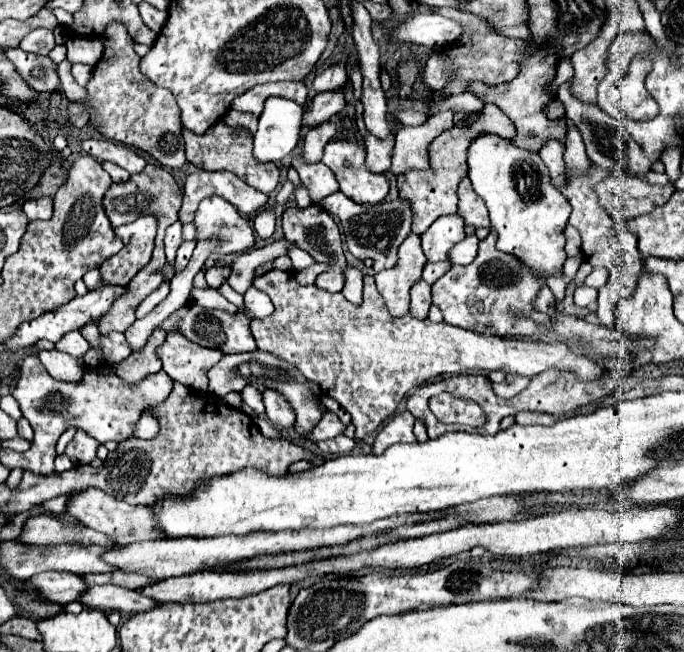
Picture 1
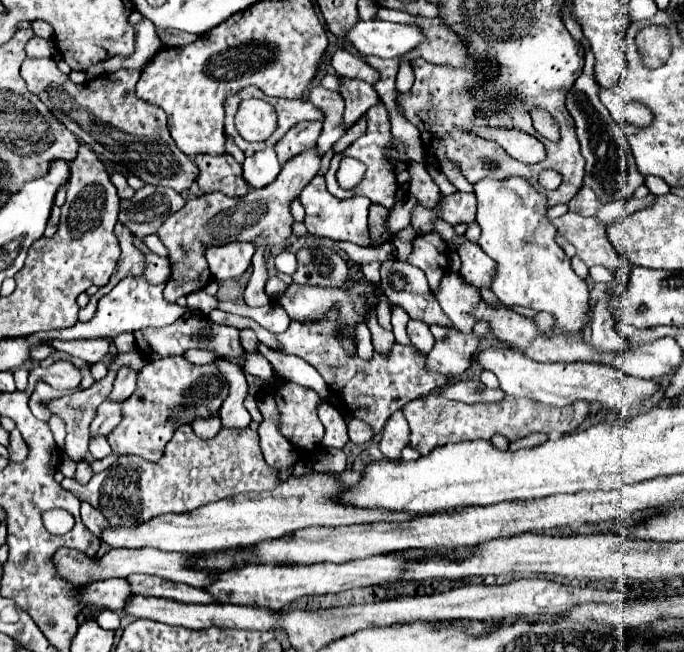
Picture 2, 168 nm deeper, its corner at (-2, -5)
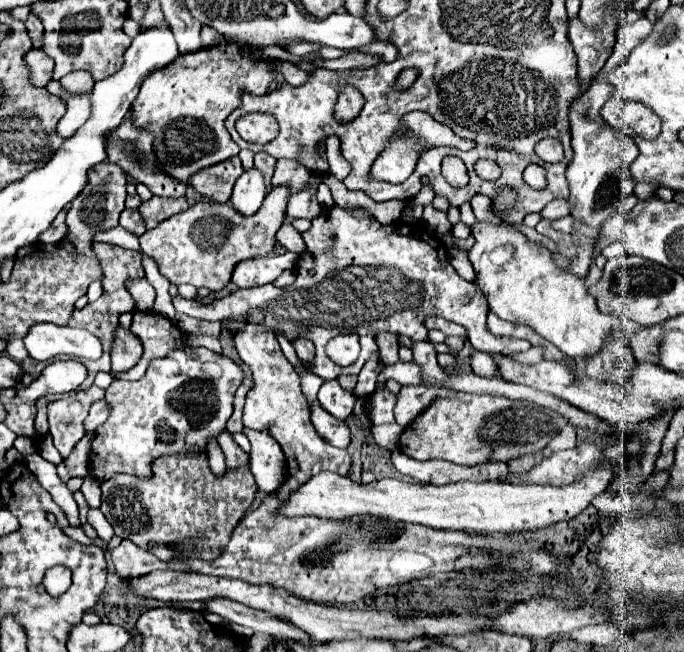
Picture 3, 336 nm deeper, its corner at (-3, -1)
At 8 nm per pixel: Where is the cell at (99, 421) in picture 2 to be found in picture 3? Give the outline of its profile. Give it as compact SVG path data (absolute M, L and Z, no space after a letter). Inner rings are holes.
M85 434L77 446L75 452L65 458L65 464L69 466L71 476L87 476L87 464L89 464L89 444L93 442L93 434Z

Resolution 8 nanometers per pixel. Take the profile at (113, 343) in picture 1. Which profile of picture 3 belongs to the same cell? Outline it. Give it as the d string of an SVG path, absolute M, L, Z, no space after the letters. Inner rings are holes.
M35 324L23 338L25 348L35 360L49 360L57 354L75 358L97 360L103 354L101 340L83 328L57 326L57 324Z

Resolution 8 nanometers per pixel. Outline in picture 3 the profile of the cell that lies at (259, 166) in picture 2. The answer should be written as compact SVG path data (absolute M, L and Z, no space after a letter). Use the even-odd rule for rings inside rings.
M249 168L241 174L241 178L235 182L233 188L233 196L231 196L231 206L235 210L239 210L241 214L249 216L253 212L257 212L257 208L261 206L263 198L267 194L267 184L265 184L265 176L259 168Z

